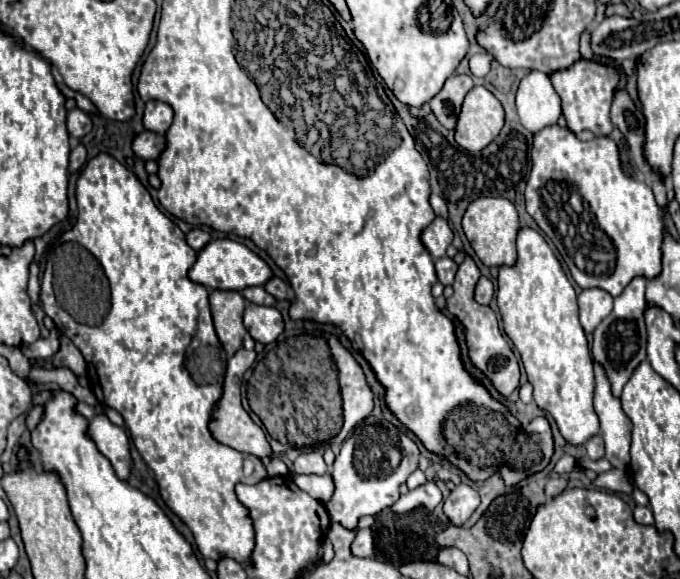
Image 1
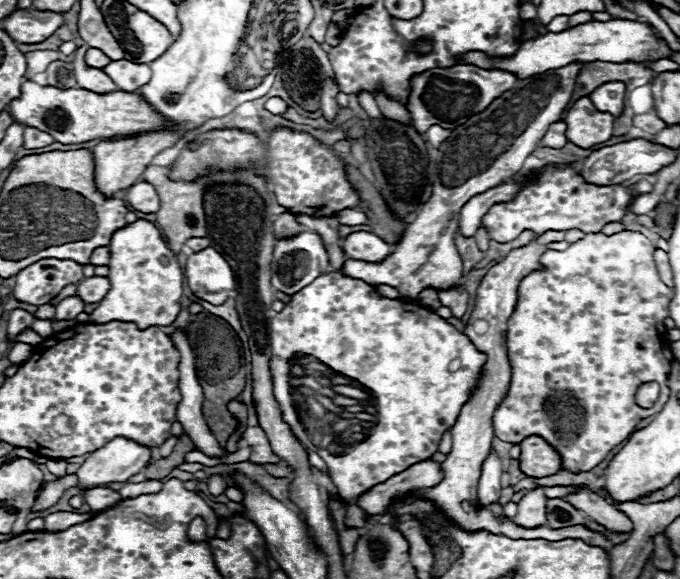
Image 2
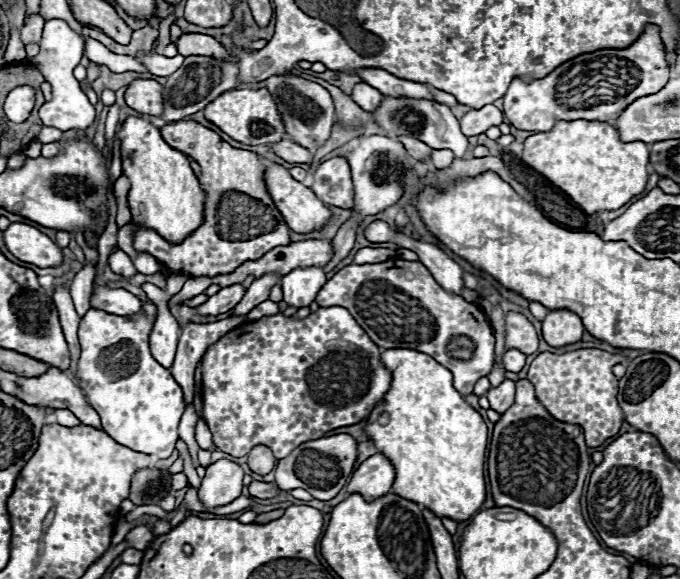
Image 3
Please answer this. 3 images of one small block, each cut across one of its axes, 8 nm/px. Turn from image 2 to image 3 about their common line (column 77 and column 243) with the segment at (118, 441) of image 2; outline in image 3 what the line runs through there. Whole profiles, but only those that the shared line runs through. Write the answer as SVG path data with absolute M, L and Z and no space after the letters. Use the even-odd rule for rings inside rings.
M218 460L206 468L206 476L200 482L198 498L206 510L226 506L242 494L244 470L230 460Z

